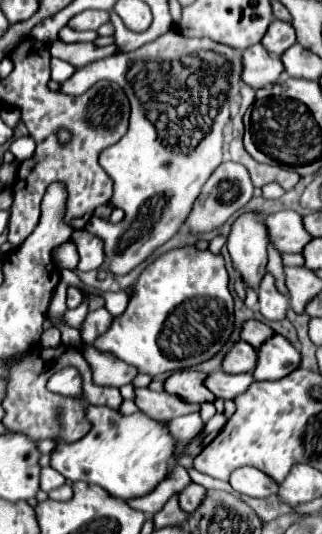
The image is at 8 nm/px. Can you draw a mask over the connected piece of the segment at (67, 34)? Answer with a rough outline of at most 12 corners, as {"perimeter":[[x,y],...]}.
{"perimeter":[[63,27],[59,39],[65,43],[93,41],[97,31],[73,31]]}

